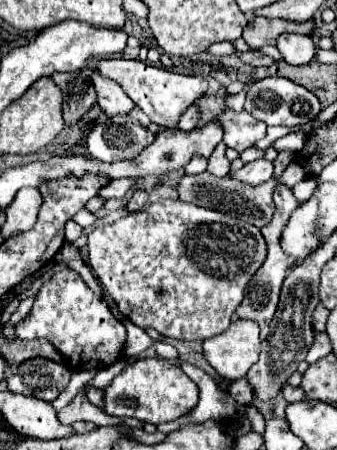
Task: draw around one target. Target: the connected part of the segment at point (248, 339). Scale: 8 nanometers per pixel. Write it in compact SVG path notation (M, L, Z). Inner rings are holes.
M237 319L227 331L203 341L203 355L209 365L225 379L243 379L261 351L259 325L255 321Z

